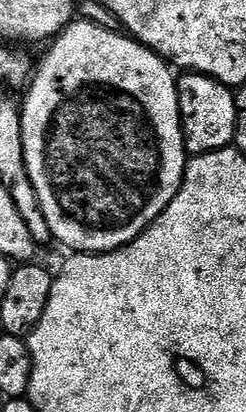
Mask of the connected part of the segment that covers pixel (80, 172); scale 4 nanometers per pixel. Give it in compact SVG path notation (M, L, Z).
M84 20L70 22L56 38L52 39L49 48L45 59L39 62L24 91L24 93L26 92L25 102L23 98L20 103L21 119L23 120L23 152L27 160L27 172L31 176L31 184L35 184L35 192L39 196L43 216L47 216L47 224L51 228L54 239L58 243L61 241L69 252L106 254L135 241L164 212L167 204L171 204L171 200L175 200L175 196L179 192L181 181L185 175L187 155L181 131L177 78L170 63L166 62L164 58L160 58L154 50L142 46L132 36L126 36L116 30L99 28L94 22Z

